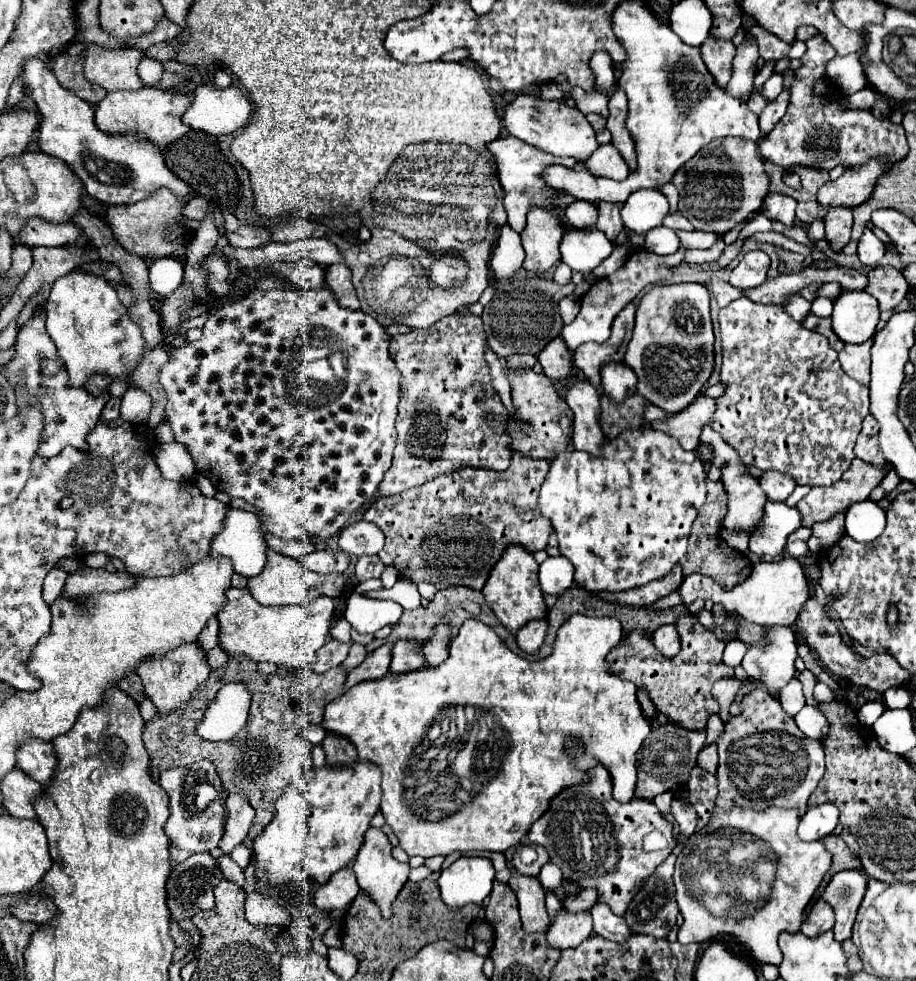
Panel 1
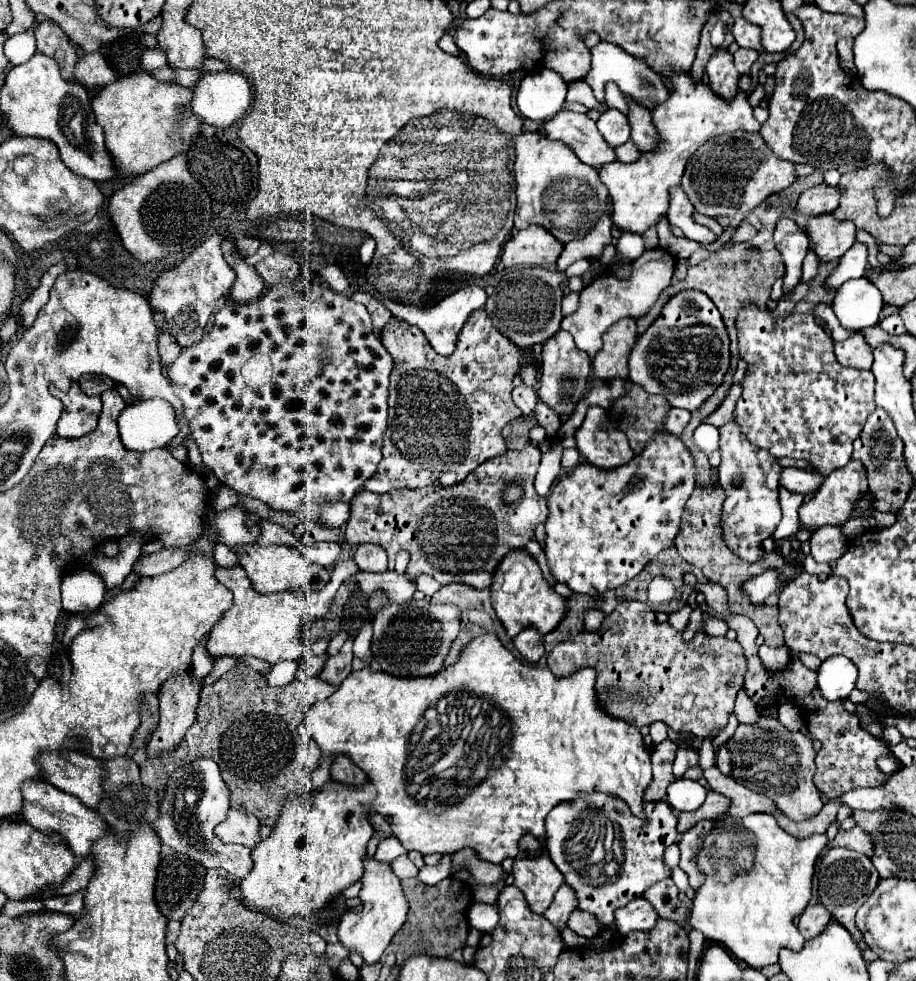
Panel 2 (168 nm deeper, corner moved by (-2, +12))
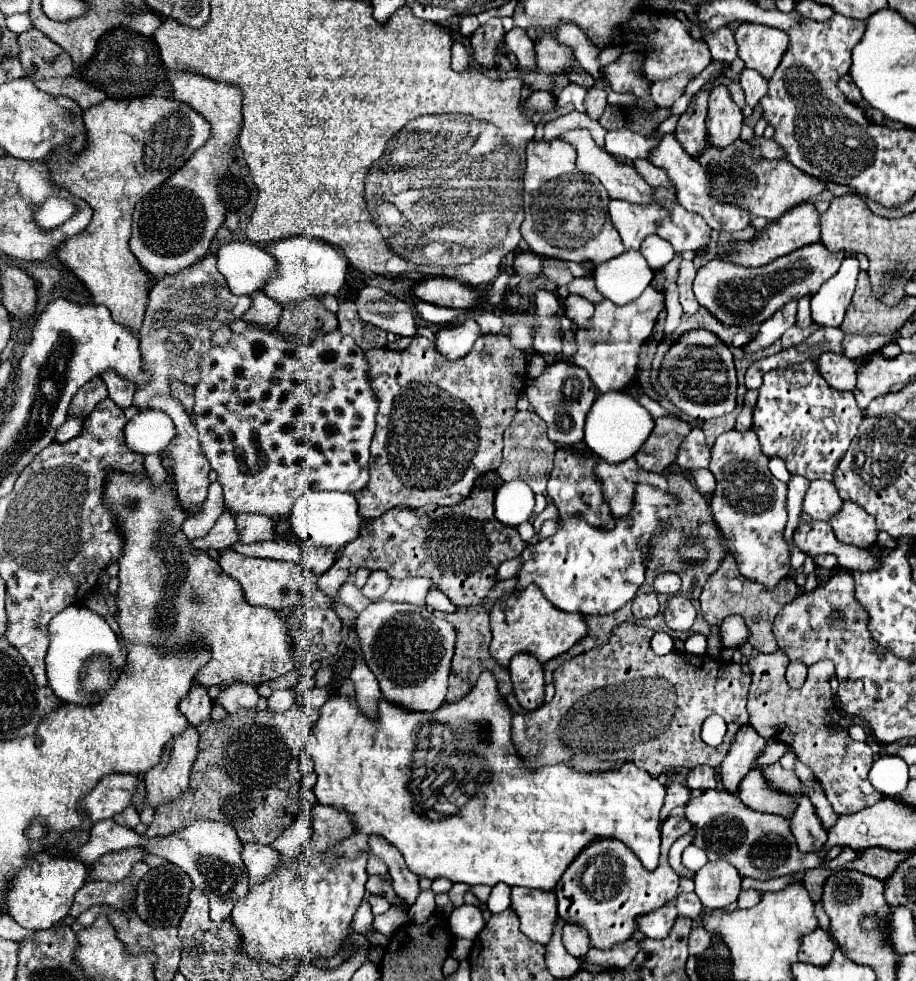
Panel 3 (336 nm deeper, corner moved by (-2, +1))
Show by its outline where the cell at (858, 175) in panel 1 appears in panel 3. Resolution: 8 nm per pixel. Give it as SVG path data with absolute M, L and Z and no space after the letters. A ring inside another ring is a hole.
M806 202L806 204L794 206L792 210L788 210L776 224L764 230L754 242L734 246L730 250L728 260L740 266L764 266L772 262L772 258L778 258L780 254L790 254L792 250L798 250L800 246L806 246L806 244L814 244L818 240L820 240L820 212L816 210L812 202Z

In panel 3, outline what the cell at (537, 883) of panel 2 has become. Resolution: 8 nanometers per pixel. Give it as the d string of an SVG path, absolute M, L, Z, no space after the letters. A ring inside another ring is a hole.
M512 886L512 908L520 918L520 930L534 942L548 944L552 922L556 922L556 894Z

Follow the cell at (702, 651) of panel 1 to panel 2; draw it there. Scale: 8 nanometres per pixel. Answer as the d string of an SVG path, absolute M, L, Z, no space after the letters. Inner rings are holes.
M622 601L606 619L604 619L604 627L600 627L600 631L582 631L562 643L558 643L550 655L548 655L548 667L550 671L556 675L556 677L562 677L562 675L572 675L572 671L576 667L596 667L596 697L598 697L598 703L600 707L604 707L610 715L616 715L618 719L626 719L628 723L634 723L634 727L646 727L646 725L652 725L654 721L664 721L672 731L676 733L690 733L694 737L702 737L702 739L712 739L712 737L718 737L718 733L728 725L728 717L734 709L734 699L738 695L738 691L744 687L744 675L746 675L746 657L744 657L744 651L740 647L738 641L728 641L726 637L710 637L706 633L698 633L694 637L692 643L684 643L682 641L682 633L678 633L676 629L672 629L668 622L659 622L656 613L652 609L646 607L646 603L642 601Z

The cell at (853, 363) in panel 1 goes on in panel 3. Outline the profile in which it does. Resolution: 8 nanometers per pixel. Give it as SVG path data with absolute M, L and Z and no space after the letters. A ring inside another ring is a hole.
M826 352L818 358L820 374L836 390L854 390L856 388L856 362L844 354Z

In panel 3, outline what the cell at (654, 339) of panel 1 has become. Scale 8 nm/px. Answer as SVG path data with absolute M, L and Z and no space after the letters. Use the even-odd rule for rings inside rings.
M694 328L684 332L676 342L670 344L662 358L658 372L660 392L670 404L694 422L702 424L716 416L724 416L736 406L736 370L730 348L710 330Z

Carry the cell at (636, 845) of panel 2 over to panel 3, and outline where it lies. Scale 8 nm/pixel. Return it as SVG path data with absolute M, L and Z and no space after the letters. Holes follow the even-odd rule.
M668 816L662 822L662 850L656 870L646 870L640 858L618 838L592 840L564 870L556 886L558 916L570 924L580 924L590 932L592 946L608 950L636 932L636 914L656 910L678 896L678 874L668 864L668 850L676 838L690 830L684 816Z

